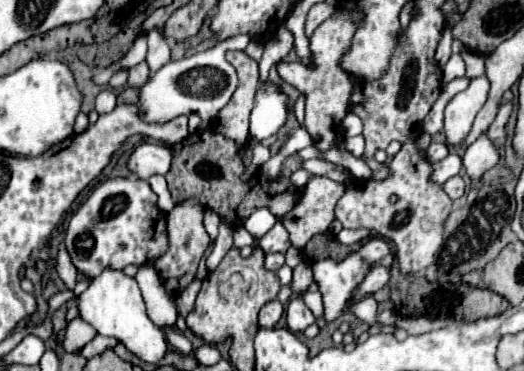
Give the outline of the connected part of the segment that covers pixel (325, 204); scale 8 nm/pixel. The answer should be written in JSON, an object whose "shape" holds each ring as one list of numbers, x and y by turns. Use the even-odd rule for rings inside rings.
{"shape":[[314,177,294,209,282,217,282,225,290,233,290,243,298,251,304,249,310,237,328,231,334,219,334,205,344,195,344,187,348,185,340,185,326,177]]}

